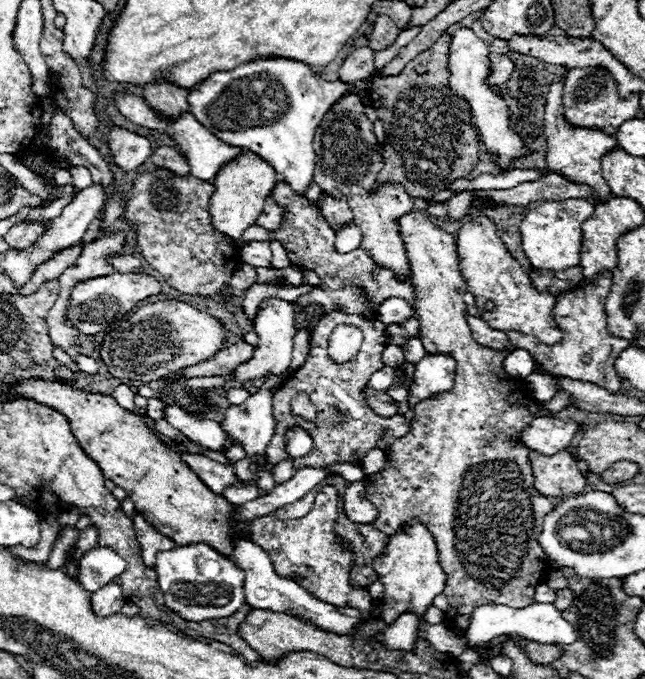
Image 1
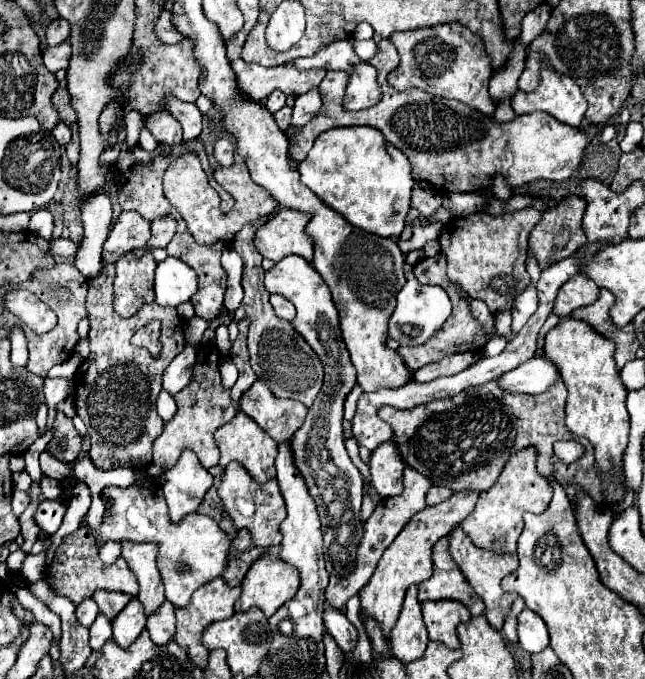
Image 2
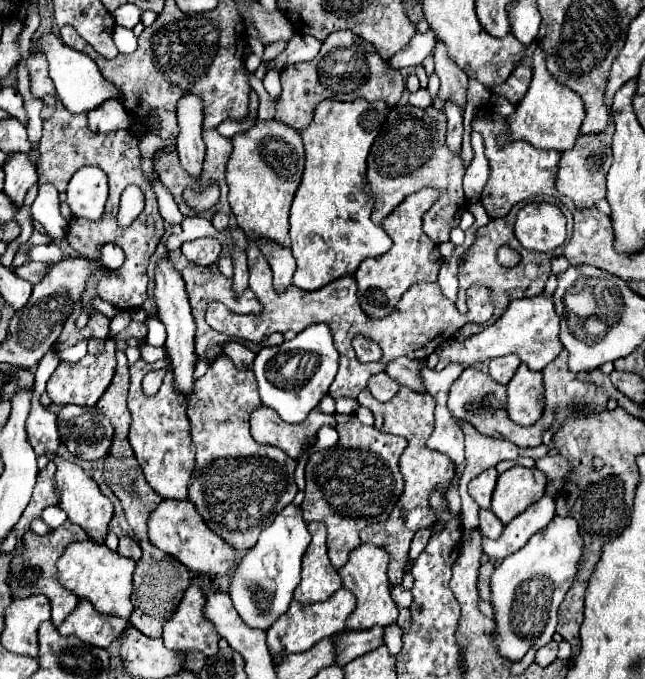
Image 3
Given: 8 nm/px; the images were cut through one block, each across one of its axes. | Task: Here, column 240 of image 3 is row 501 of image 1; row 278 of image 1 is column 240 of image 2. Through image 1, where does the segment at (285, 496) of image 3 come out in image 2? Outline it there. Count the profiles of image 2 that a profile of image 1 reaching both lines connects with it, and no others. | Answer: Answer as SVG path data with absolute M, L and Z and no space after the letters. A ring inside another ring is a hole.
M238 412L226 426L218 428L216 434L214 434L214 440L220 448L220 466L226 468L226 464L230 462L240 462L248 474L258 482L258 484L264 484L268 480L272 480L276 476L276 468L274 468L274 460L278 456L278 446L276 442L272 442L268 438L268 434L264 434L264 430L250 418L246 416L244 412Z

